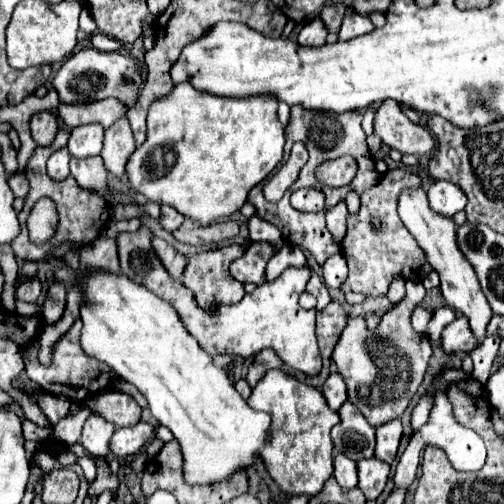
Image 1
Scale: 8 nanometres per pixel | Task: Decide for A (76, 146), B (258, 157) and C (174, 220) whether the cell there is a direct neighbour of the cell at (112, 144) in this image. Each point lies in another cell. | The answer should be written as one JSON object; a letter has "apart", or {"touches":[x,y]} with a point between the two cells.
{"A":{"touches":[103,141]},"B":{"touches":[127,160]},"C":"apart"}

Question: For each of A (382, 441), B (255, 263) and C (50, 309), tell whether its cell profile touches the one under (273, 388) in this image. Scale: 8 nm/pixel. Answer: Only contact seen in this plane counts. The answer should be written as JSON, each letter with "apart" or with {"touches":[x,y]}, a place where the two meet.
{"A":"apart","B":"apart","C":"apart"}

